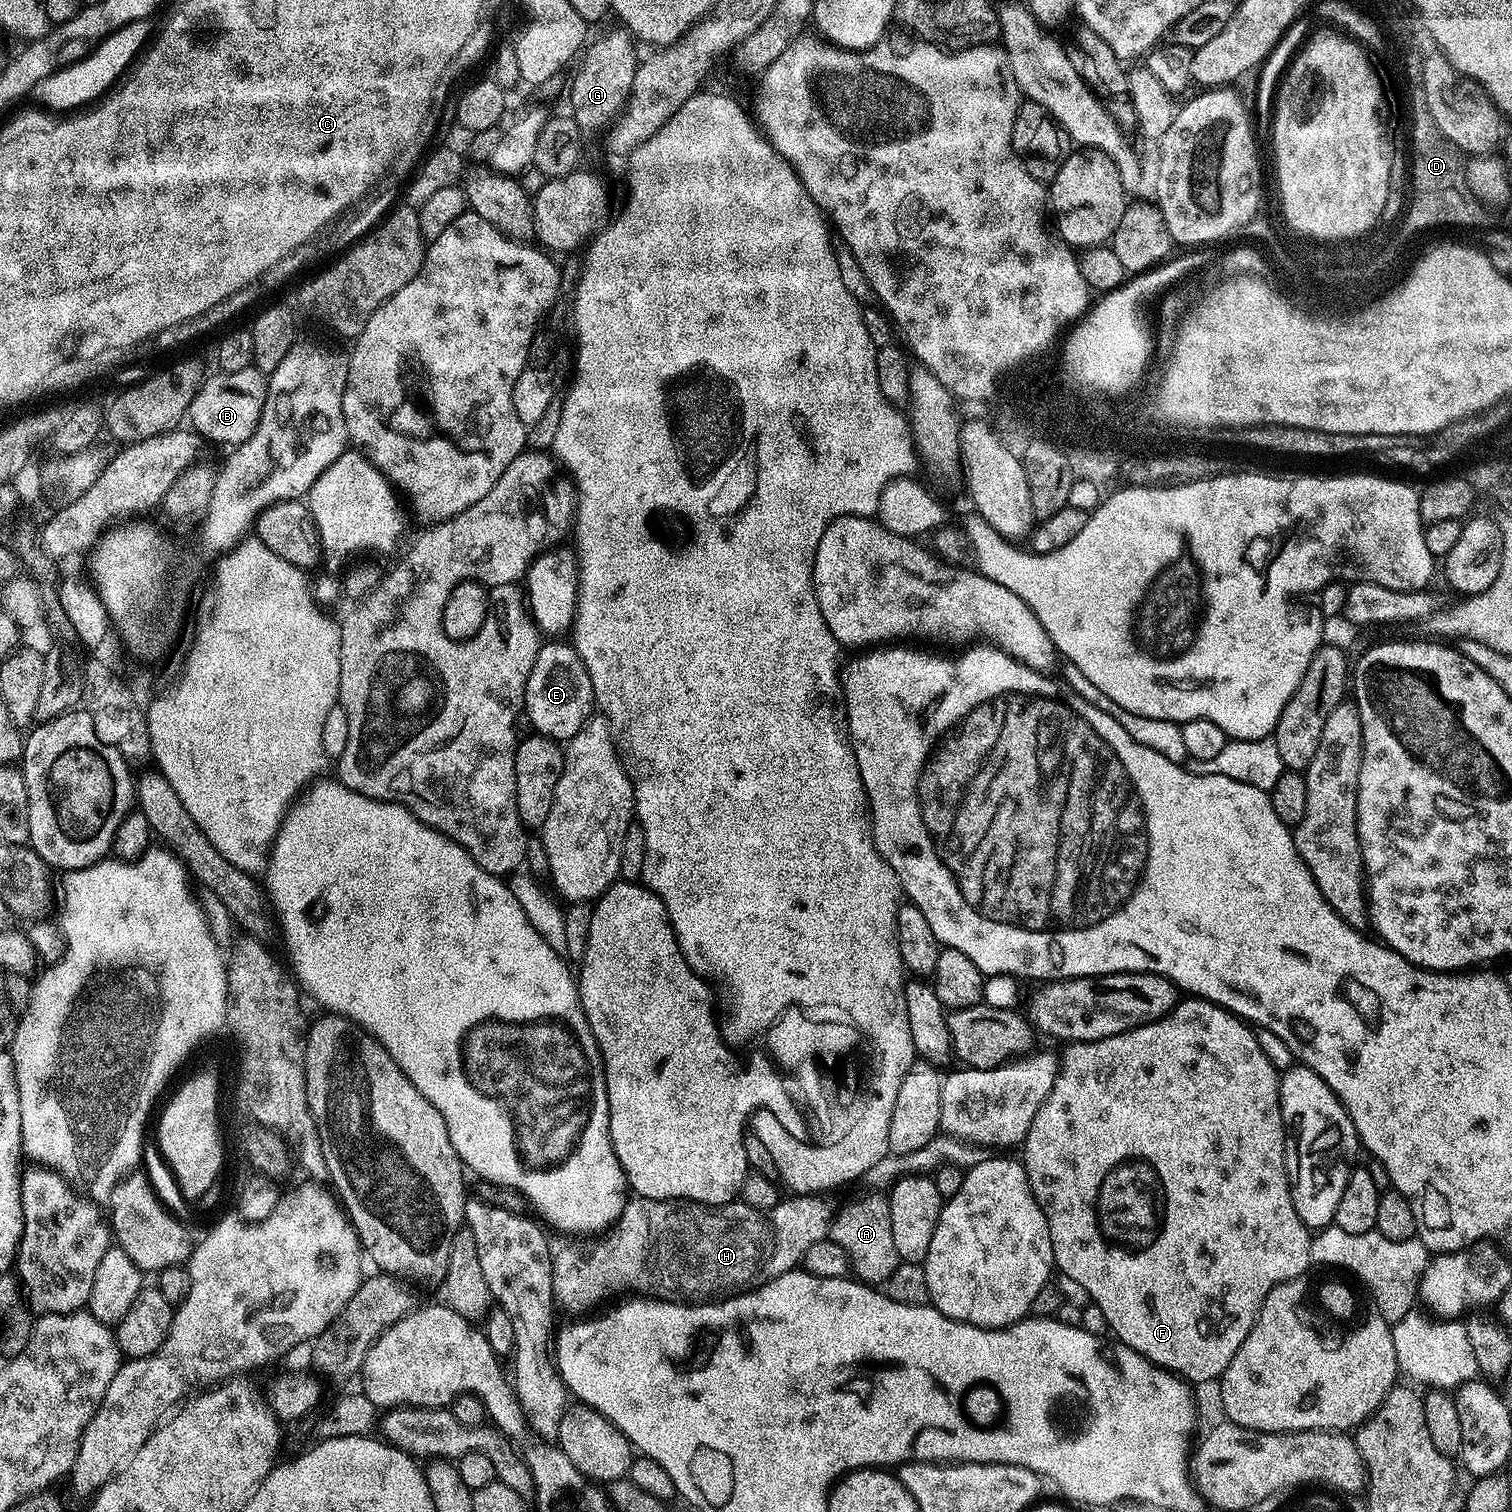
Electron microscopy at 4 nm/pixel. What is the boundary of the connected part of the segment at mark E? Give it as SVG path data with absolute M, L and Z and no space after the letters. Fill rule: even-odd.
M541 643L538 654L534 658L534 666L530 670L530 678L524 691L524 707L526 720L533 724L539 735L549 740L567 742L593 715L596 699L590 682L590 674L582 662L582 658L571 643Z

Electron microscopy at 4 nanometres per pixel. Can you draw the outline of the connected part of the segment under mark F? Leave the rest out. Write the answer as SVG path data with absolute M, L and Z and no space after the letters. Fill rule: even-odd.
M1199 998L1181 999L1173 1012L1167 1012L1163 1018L1150 1022L1146 1026L1138 1026L1134 1030L1126 1030L1122 1034L1114 1034L1110 1038L1102 1038L1101 1040L1072 1042L1065 1048L1068 1049L1065 1050L1064 1056L1062 1052L1060 1073L1056 1076L1056 1082L1050 1090L1042 1110L1034 1118L1022 1145L1022 1151L1024 1151L1022 1163L1028 1175L1030 1188L1042 1210L1042 1214L1046 1218L1046 1226L1050 1230L1053 1265L1058 1269L1059 1275L1074 1278L1085 1288L1091 1303L1096 1304L1098 1310L1102 1310L1102 1315L1106 1317L1109 1333L1113 1337L1116 1335L1115 1339L1119 1343L1125 1344L1127 1348L1138 1354L1142 1354L1157 1368L1164 1368L1165 1371L1172 1373L1174 1376L1179 1376L1185 1382L1196 1385L1208 1384L1211 1380L1212 1383L1219 1381L1226 1370L1226 1366L1230 1366L1230 1358L1234 1358L1234 1354L1238 1354L1238 1346L1242 1346L1242 1342L1246 1342L1246 1334L1250 1334L1266 1294L1270 1294L1270 1290L1274 1290L1274 1286L1278 1286L1282 1282L1305 1275L1309 1271L1308 1266L1310 1267L1313 1263L1311 1258L1313 1237L1310 1235L1310 1229L1302 1222L1302 1218L1298 1218L1298 1210L1294 1210L1292 1185L1288 1182L1288 1142L1284 1127L1284 1115L1280 1109L1281 1073L1276 1070L1266 1054L1262 1052L1256 1032L1245 1021L1234 1015L1233 1012L1227 1012L1225 1008L1218 1007L1217 1004Z

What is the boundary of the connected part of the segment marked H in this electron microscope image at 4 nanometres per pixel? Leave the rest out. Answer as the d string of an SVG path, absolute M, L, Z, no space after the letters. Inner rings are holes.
M800 1194L796 1200L781 1199L775 1204L770 1213L770 1218L763 1212L754 1210L742 1202L730 1204L699 1204L693 1200L651 1200L645 1196L632 1198L625 1203L620 1219L611 1225L603 1234L597 1235L593 1244L568 1244L565 1248L557 1247L552 1258L552 1277L554 1278L553 1297L560 1300L568 1308L584 1308L603 1296L610 1296L622 1288L629 1288L629 1293L639 1294L641 1297L652 1297L657 1300L671 1300L674 1304L706 1304L717 1300L729 1300L731 1296L740 1296L743 1292L750 1292L754 1288L761 1288L766 1282L778 1278L782 1274L793 1271L803 1261L804 1256L816 1242L829 1239L834 1208L827 1204L825 1197L820 1194Z

